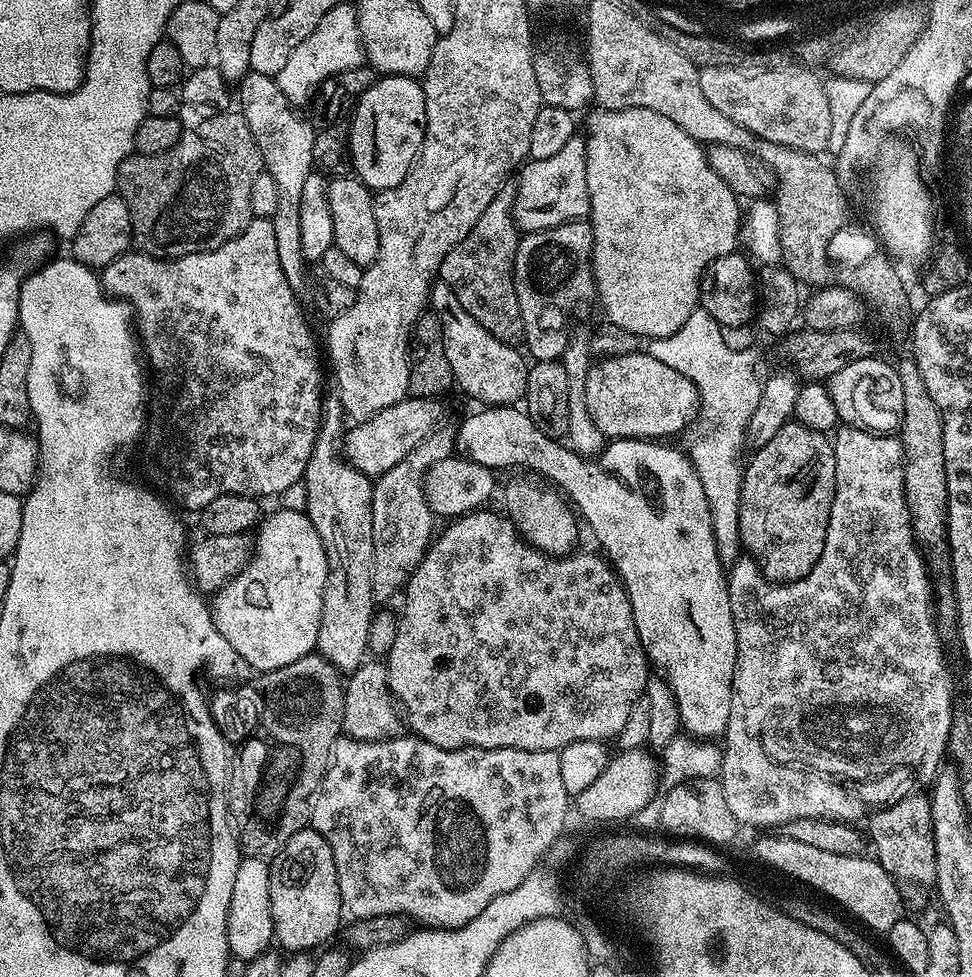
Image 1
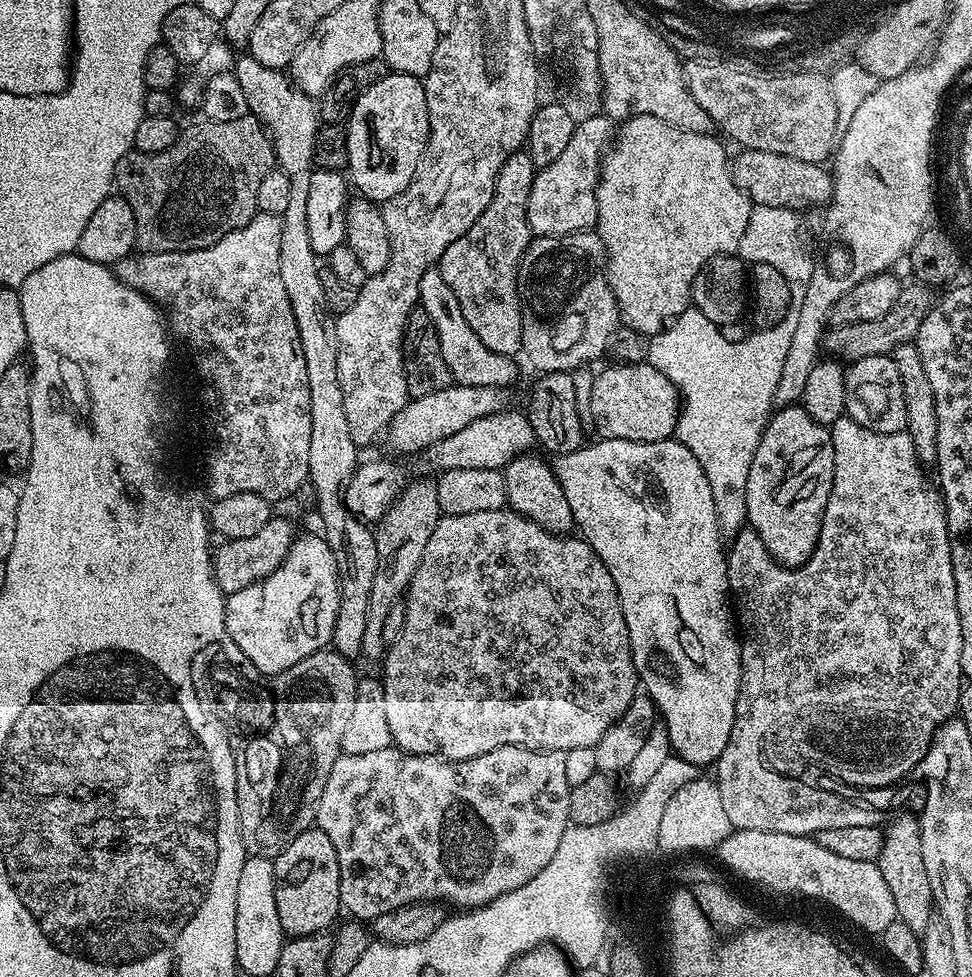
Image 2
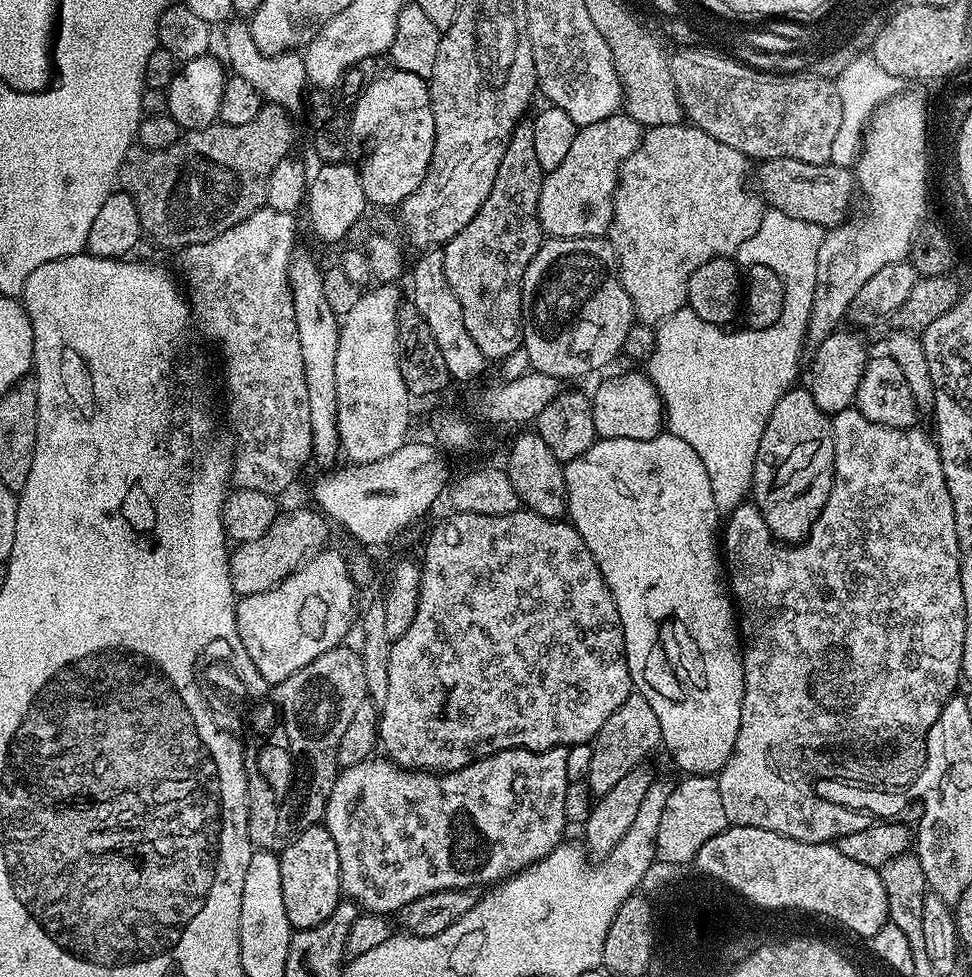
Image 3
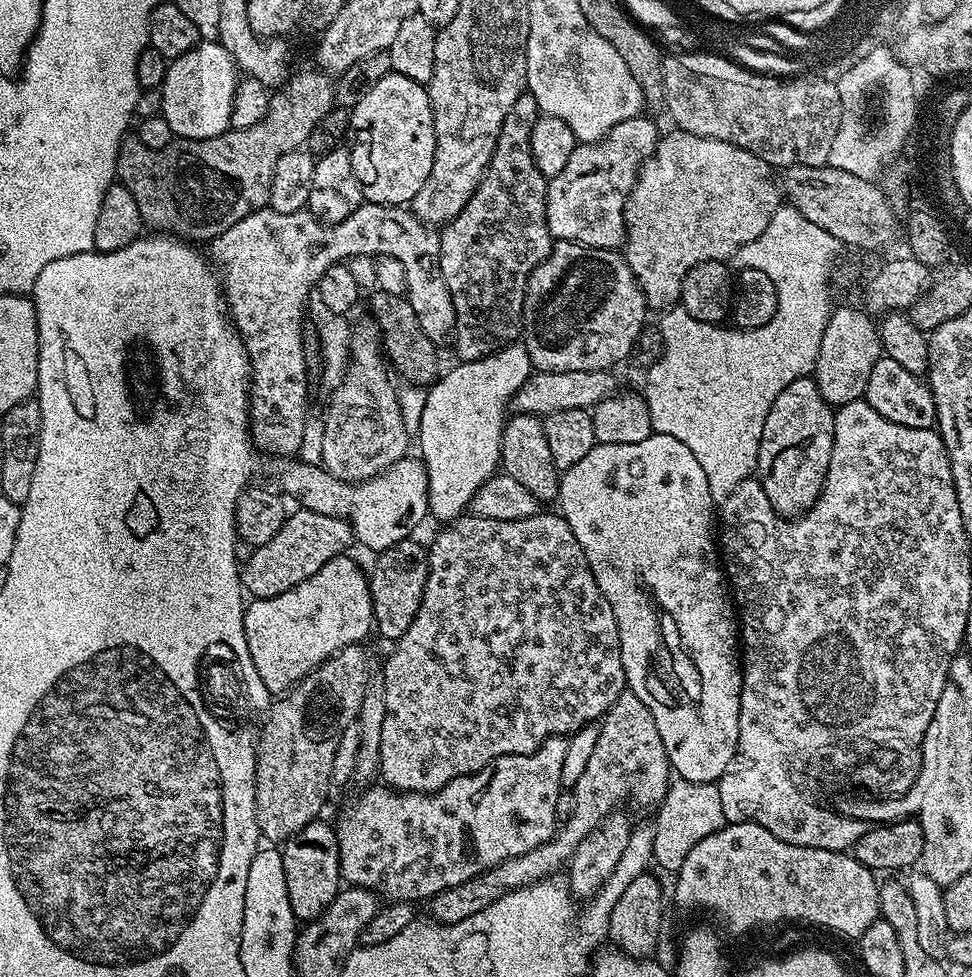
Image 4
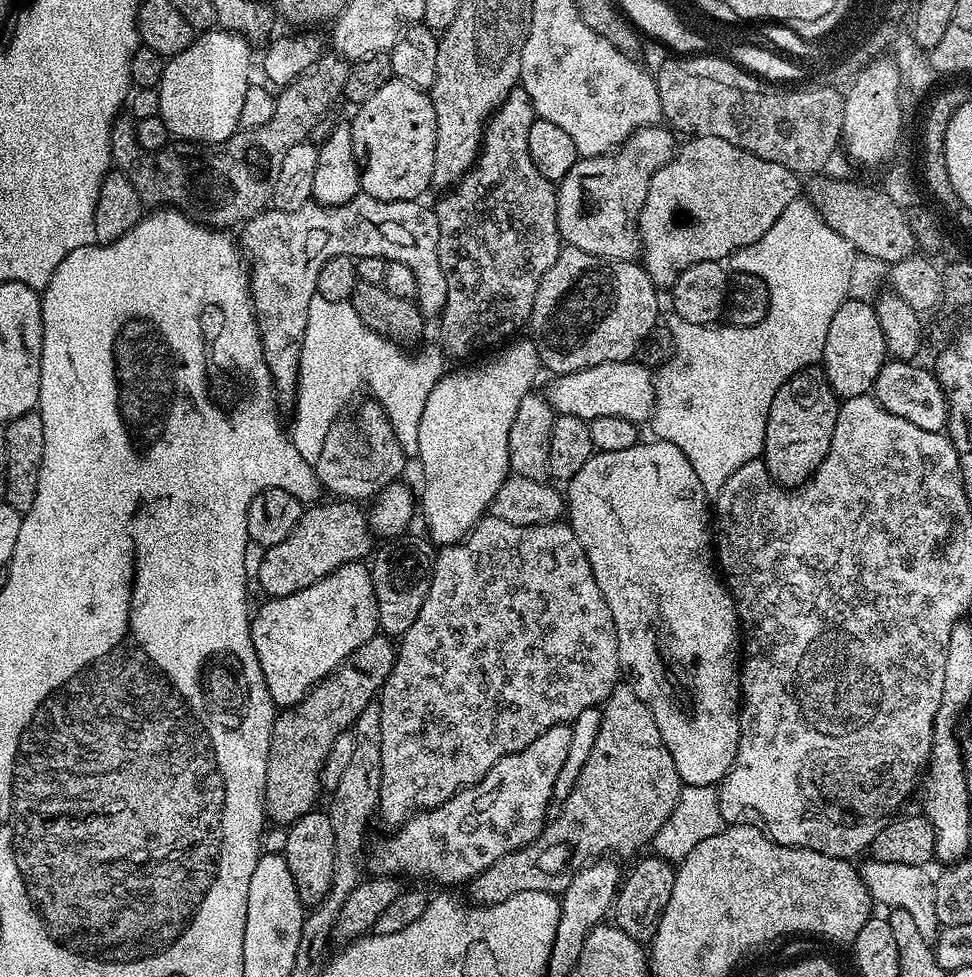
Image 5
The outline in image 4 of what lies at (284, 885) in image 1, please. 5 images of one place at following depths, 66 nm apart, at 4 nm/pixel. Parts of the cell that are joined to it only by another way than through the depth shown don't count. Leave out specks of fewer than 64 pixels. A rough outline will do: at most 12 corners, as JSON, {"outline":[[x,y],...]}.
{"outline":[[317,818],[282,844],[297,921],[342,889],[336,829]]}

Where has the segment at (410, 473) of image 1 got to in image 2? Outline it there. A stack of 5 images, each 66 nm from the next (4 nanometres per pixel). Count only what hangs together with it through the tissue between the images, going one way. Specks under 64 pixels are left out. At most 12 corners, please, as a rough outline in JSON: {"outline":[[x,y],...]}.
{"outline":[[409,483],[375,525],[378,570],[360,647],[385,655],[441,515],[437,485]]}

